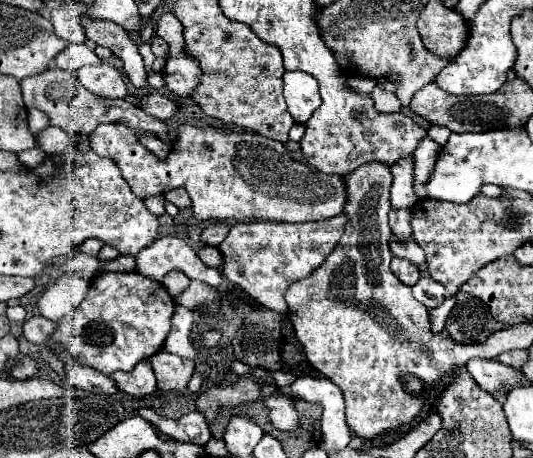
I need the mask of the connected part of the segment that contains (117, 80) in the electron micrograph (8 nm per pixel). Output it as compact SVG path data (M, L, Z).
M111 64L99 66L83 66L79 72L79 82L103 98L120 99L127 95L127 87L123 81L123 74Z

